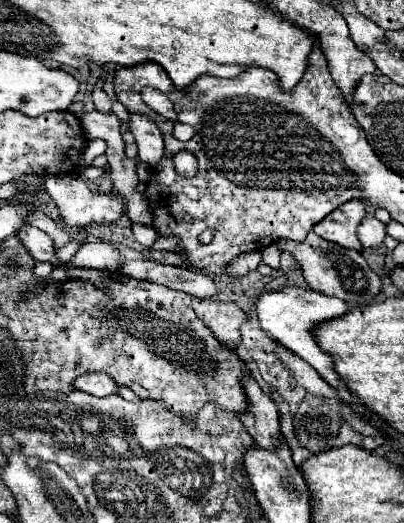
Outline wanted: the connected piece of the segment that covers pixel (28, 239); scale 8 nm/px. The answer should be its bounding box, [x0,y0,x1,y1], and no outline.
[17,225,59,265]

